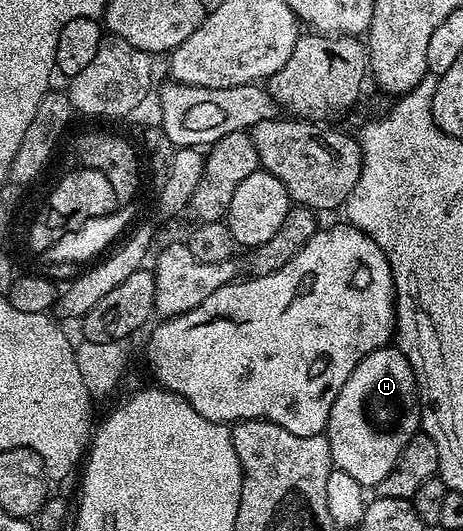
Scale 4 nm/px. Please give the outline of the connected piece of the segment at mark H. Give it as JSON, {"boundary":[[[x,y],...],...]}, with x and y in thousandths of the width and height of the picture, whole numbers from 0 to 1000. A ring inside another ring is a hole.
{"boundary":[[[838,648],[788,670],[762,693],[754,716],[745,716],[745,731],[719,753],[719,768],[711,776],[704,819],[715,838],[715,868],[721,883],[754,889],[762,904],[771,904],[788,919],[808,919],[816,908],[832,904],[840,889],[849,889],[849,874],[857,874],[857,859],[883,836],[894,817],[907,815],[905,731],[896,716],[894,693],[877,669],[851,650]]]}

